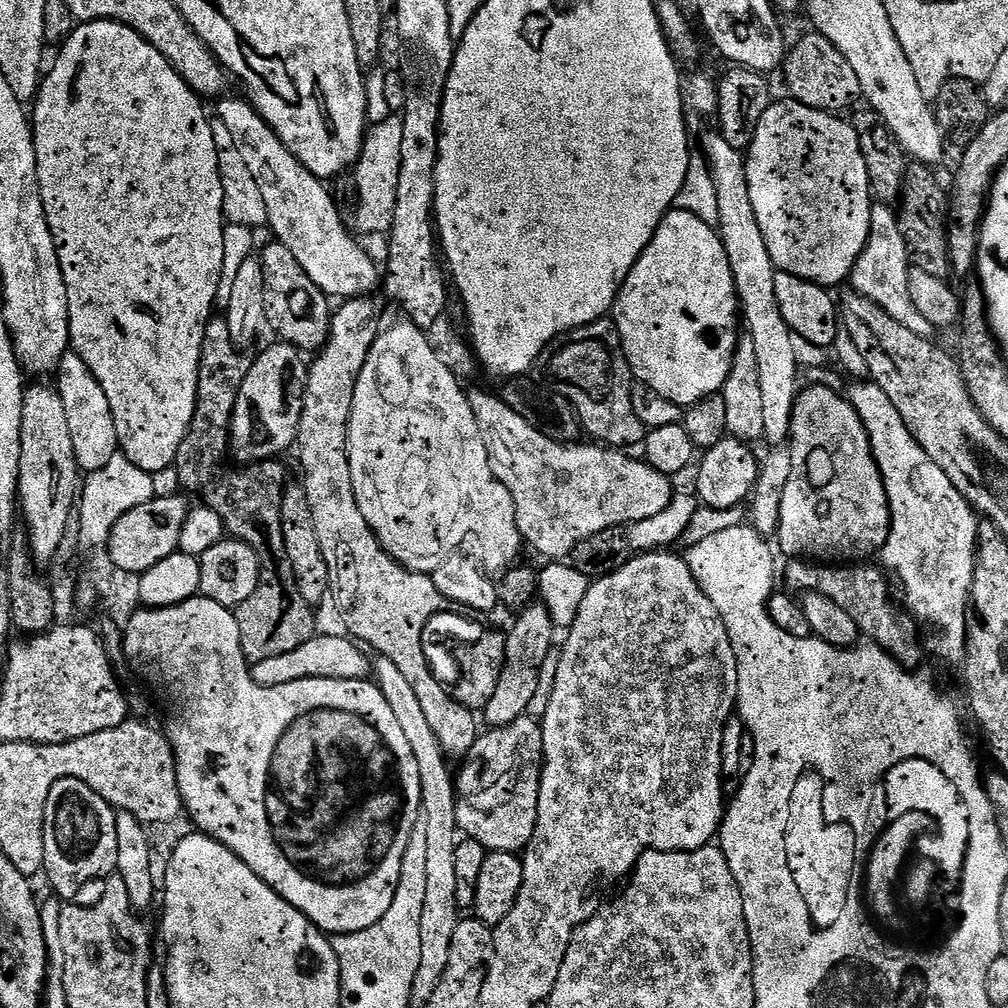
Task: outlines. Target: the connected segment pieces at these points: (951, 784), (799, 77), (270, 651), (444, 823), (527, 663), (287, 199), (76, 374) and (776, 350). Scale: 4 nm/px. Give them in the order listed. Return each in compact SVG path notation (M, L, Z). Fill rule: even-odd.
M900 757L891 770L882 774L880 785L884 795L882 810L898 810L900 806L908 808L932 808L930 812L946 822L946 830L960 838L960 844L968 844L968 832L966 830L966 810L964 810L964 798L958 798L962 791L961 785L957 783L944 768L932 765L931 760L920 760L919 757Z
M819 34L804 36L796 45L787 49L782 73L788 83L787 95L791 99L802 102L811 108L822 108L826 112L839 113L839 108L848 108L855 100L861 99L858 74L854 74L854 66L846 62L846 58Z
M264 582L257 588L255 596L251 596L238 609L239 615L237 615L236 621L240 627L240 641L244 657L249 662L262 658L274 658L278 654L286 654L286 650L298 650L298 646L302 646L302 642L317 635L316 620L312 617L313 609L309 605L299 598L293 598L285 608L272 608L279 600L279 590L271 588L268 582ZM256 608L264 608L261 610L260 616L256 616Z
M377 655L374 660L374 683L382 690L386 702L390 702L390 710L394 710L394 718L402 725L406 733L406 742L410 742L410 751L414 754L414 762L418 762L418 778L422 786L420 811L426 822L426 899L422 906L422 962L418 962L418 974L414 974L412 987L412 1004L423 1006L434 994L438 982L446 970L446 961L450 956L450 942L454 938L454 930L458 923L456 916L456 891L462 886L454 871L454 854L458 843L456 826L456 788L454 772L448 769L449 759L439 738L430 730L430 722L426 722L426 714L414 694L410 682L398 671L398 666L390 662L390 658Z
M533 602L521 612L524 613L517 618L516 625L510 630L507 629L506 663L504 663L504 669L498 678L498 686L495 687L494 694L490 697L490 702L482 710L482 720L484 716L489 729L506 726L527 713L527 707L530 705L530 700L538 684L537 665L543 662L548 651L554 646L554 642L552 642L554 625L543 604Z
M224 98L219 101L220 104L214 112L215 119L226 122L226 130L230 130L230 135L234 137L234 146L238 146L246 166L250 166L250 174L254 174L254 182L258 182L258 190L262 190L262 198L266 198L266 212L268 214L267 227L272 228L275 239L294 258L298 258L298 263L302 265L302 270L310 274L310 282L318 286L329 298L344 296L340 298L360 298L365 294L363 292L377 291L378 285L382 280L382 272L374 261L368 257L368 252L355 240L357 237L344 225L344 220L340 217L340 212L336 209L336 204L332 201L332 196L328 193L329 185L320 177L315 176L278 138L278 134L269 126L261 116L256 113L256 107L247 99L228 100Z
M71 350L60 359L54 379L54 387L62 398L62 406L66 406L66 422L70 426L70 442L74 442L77 469L85 473L102 470L110 458L118 455L120 447L114 414L110 410L110 402L106 402L106 390L102 390L98 378L94 378L80 355Z
M716 130L706 133L700 144L714 182L715 197L718 198L718 231L726 258L730 258L742 324L747 336L754 342L754 354L758 357L758 379L762 386L762 411L766 426L764 440L770 442L769 445L780 446L789 439L792 430L792 411L798 395L798 365L790 343L792 332L786 326L786 318L782 318L782 310L778 310L778 298L774 295L774 278L778 269L770 258L770 250L766 250L766 238L762 238L758 218L754 218L750 186L746 182L745 153L734 150L734 146L730 146L730 142L726 142L726 138Z

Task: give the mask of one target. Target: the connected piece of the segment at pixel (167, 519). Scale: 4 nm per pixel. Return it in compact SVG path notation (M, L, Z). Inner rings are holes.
M180 496L160 499L154 498L122 514L122 518L114 522L114 530L110 530L110 538L106 545L113 569L143 574L150 570L150 566L156 566L158 562L162 562L162 558L170 558L179 549L182 526L188 517L190 504Z

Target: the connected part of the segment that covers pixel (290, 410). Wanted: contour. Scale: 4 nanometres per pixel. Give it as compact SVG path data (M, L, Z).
M275 342L260 357L249 363L248 373L242 382L242 390L238 390L238 402L234 406L232 415L232 442L231 455L236 456L235 463L247 466L256 463L257 460L271 460L279 457L279 452L284 452L288 447L297 443L300 435L300 419L302 418L302 406L304 395L308 385L309 361L305 353L294 347L293 344Z

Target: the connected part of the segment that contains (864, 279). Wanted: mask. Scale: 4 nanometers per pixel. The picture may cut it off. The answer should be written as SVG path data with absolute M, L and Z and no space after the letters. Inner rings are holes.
M873 203L870 234L858 262L852 268L851 287L873 300L878 306L882 306L886 314L890 314L894 322L902 322L906 330L914 330L914 334L919 336L931 337L934 332L932 324L926 322L926 318L922 318L922 314L918 314L918 310L910 302L909 267L908 247L900 229L897 213L889 205Z

